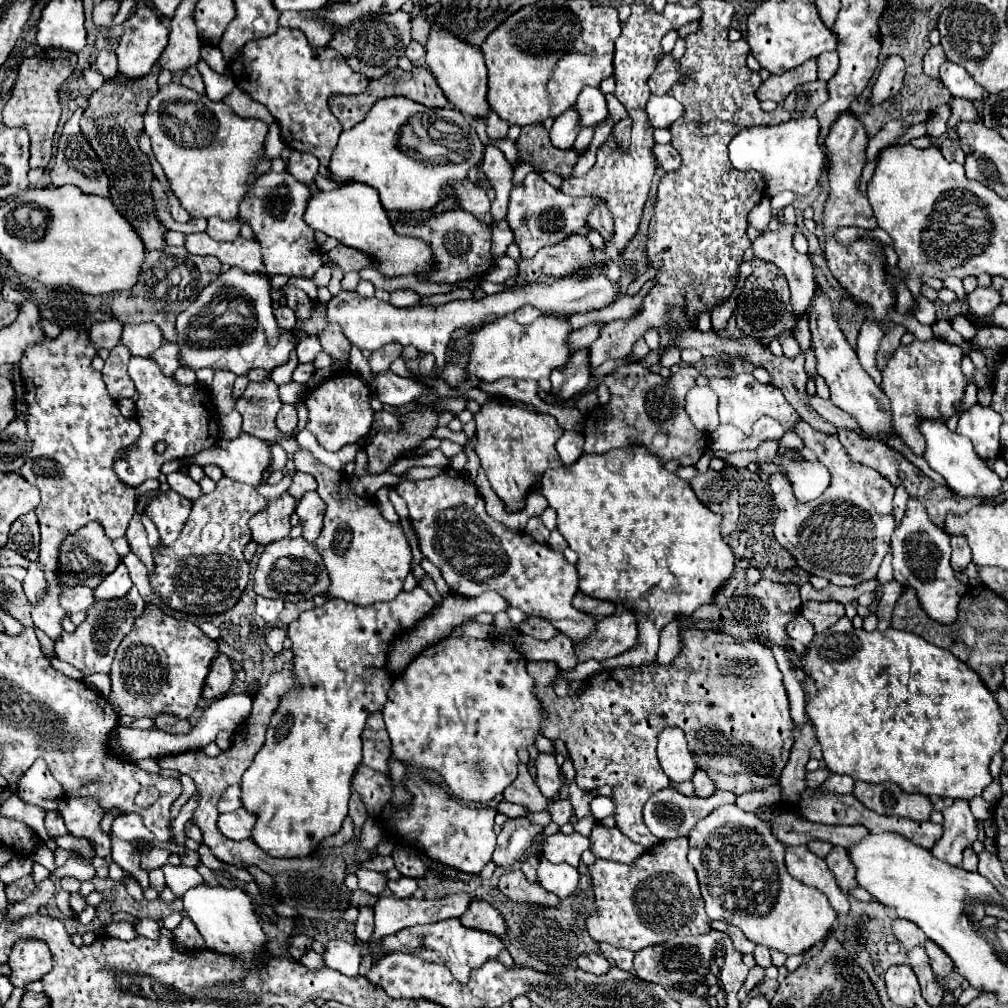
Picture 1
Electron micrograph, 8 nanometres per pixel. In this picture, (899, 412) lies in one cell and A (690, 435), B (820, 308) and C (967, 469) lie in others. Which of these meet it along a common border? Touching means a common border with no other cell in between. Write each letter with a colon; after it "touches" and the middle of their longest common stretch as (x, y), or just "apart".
A: apart
B: touches (890, 409)
C: touches (920, 430)

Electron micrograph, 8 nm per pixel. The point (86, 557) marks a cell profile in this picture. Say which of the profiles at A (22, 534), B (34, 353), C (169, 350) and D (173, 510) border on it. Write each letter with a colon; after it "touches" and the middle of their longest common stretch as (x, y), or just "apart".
A: apart
B: touches (70, 535)
C: apart
D: apart

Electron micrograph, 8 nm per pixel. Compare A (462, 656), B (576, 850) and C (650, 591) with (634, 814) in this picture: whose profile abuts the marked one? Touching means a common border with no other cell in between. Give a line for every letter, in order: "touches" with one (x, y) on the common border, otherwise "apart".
A: touches (538, 697)
B: apart
C: touches (628, 667)

